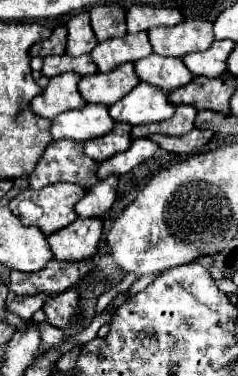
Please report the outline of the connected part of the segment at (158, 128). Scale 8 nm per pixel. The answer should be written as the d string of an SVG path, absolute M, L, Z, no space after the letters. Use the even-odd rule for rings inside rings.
M178 105L176 113L172 115L172 119L168 121L160 121L160 123L148 123L148 125L136 125L132 129L132 139L142 139L142 137L150 137L154 133L160 135L184 135L188 131L194 129L194 117L196 117L196 109L190 105Z

